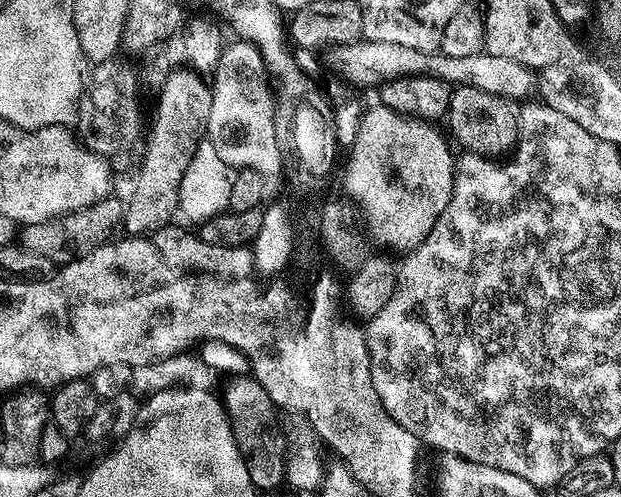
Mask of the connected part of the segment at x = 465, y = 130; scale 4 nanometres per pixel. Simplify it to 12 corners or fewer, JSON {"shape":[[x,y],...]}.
{"shape":[[452,90],[446,122],[461,150],[500,159],[520,140],[517,102]]}

